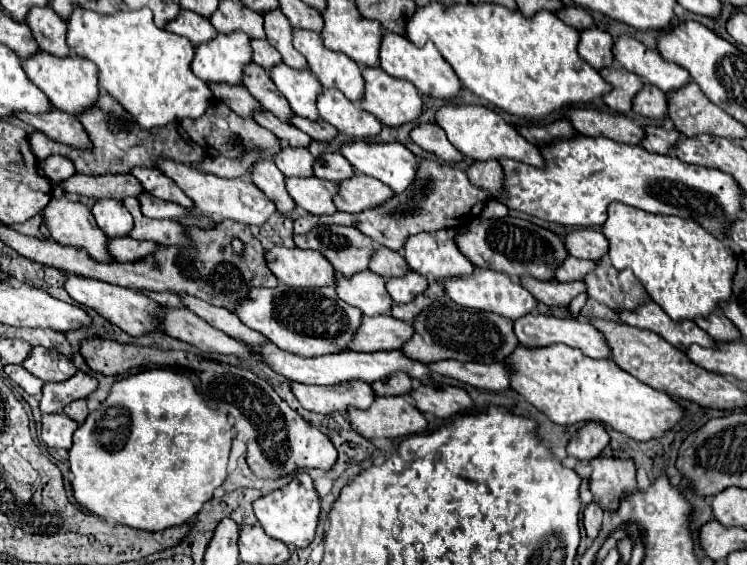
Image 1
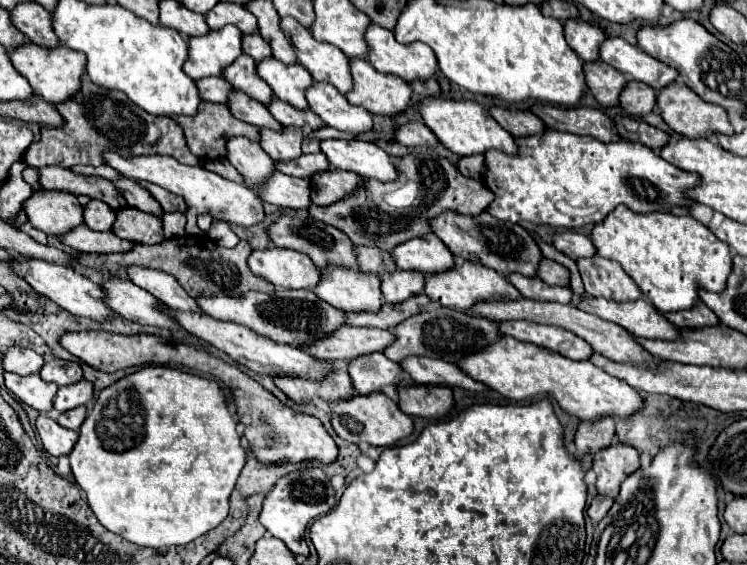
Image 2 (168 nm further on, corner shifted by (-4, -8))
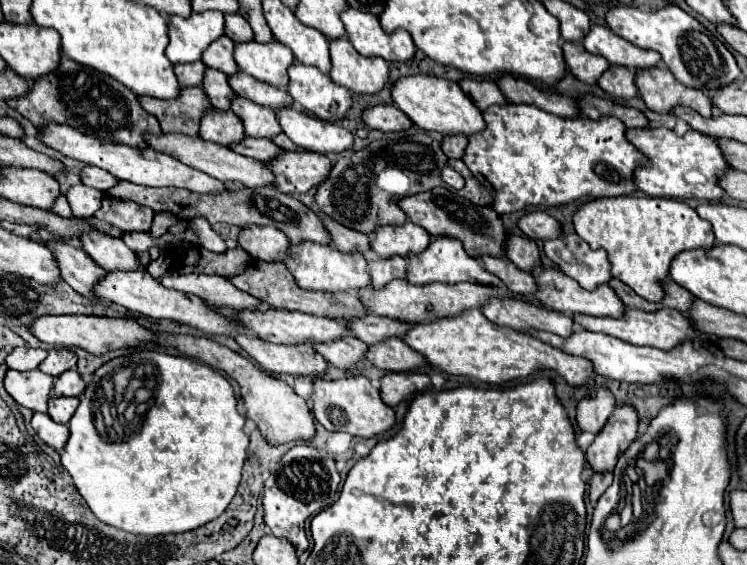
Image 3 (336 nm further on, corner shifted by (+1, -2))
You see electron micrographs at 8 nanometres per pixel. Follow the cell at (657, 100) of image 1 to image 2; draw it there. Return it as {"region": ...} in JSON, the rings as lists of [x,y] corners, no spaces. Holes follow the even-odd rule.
{"region":[[[631,80],[625,84],[625,88],[621,90],[621,98],[619,98],[619,104],[621,108],[631,114],[631,116],[645,116],[649,114],[655,104],[657,104],[657,98],[655,98],[655,90],[649,88],[647,84],[641,84],[637,80]]]}

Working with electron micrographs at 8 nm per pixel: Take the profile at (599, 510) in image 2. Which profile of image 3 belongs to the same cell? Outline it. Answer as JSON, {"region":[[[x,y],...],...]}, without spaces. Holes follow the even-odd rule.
{"region":[[[594,474],[590,480],[590,488],[588,488],[588,498],[592,504],[598,502],[598,498],[606,492],[606,488],[612,484],[612,474]]]}

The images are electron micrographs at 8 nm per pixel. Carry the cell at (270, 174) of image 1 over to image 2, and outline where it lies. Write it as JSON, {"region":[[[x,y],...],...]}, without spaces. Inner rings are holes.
{"region":[[[235,136],[227,140],[227,160],[239,170],[247,186],[261,184],[265,174],[273,174],[273,160],[263,152],[263,148],[249,138]]]}

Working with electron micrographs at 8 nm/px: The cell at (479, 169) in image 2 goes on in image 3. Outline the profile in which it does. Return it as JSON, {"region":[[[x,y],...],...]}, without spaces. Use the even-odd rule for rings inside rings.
{"region":[[[452,136],[452,138],[444,138],[442,142],[442,150],[448,158],[462,158],[466,146],[468,146],[466,136]]]}

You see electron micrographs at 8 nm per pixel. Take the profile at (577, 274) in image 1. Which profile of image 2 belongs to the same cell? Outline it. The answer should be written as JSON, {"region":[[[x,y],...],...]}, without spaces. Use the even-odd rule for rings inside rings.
{"region":[[[541,258],[537,276],[545,284],[551,284],[551,286],[569,286],[569,272],[561,264],[557,264],[555,260],[549,260],[549,258]]]}

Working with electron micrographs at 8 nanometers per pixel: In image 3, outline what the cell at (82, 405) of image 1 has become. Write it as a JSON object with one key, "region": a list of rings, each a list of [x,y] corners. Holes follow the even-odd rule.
{"region":[[[52,396],[48,402],[48,414],[54,422],[68,424],[76,406],[78,406],[78,398],[56,398],[56,396]]]}

